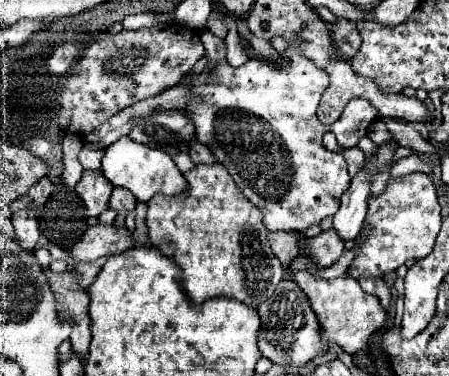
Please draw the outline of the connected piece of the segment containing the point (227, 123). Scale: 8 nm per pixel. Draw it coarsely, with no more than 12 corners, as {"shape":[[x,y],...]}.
{"shape":[[204,69],[188,117],[268,231],[332,217],[350,185],[340,149],[378,111],[352,99],[322,125],[328,73]]}

